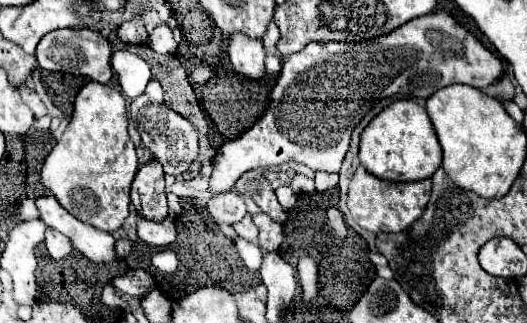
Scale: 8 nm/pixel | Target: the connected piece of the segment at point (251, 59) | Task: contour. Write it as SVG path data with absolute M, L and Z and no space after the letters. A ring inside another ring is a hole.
M236 31L230 35L228 55L236 73L252 77L252 79L260 79L264 75L266 51L264 51L262 39L252 39Z

